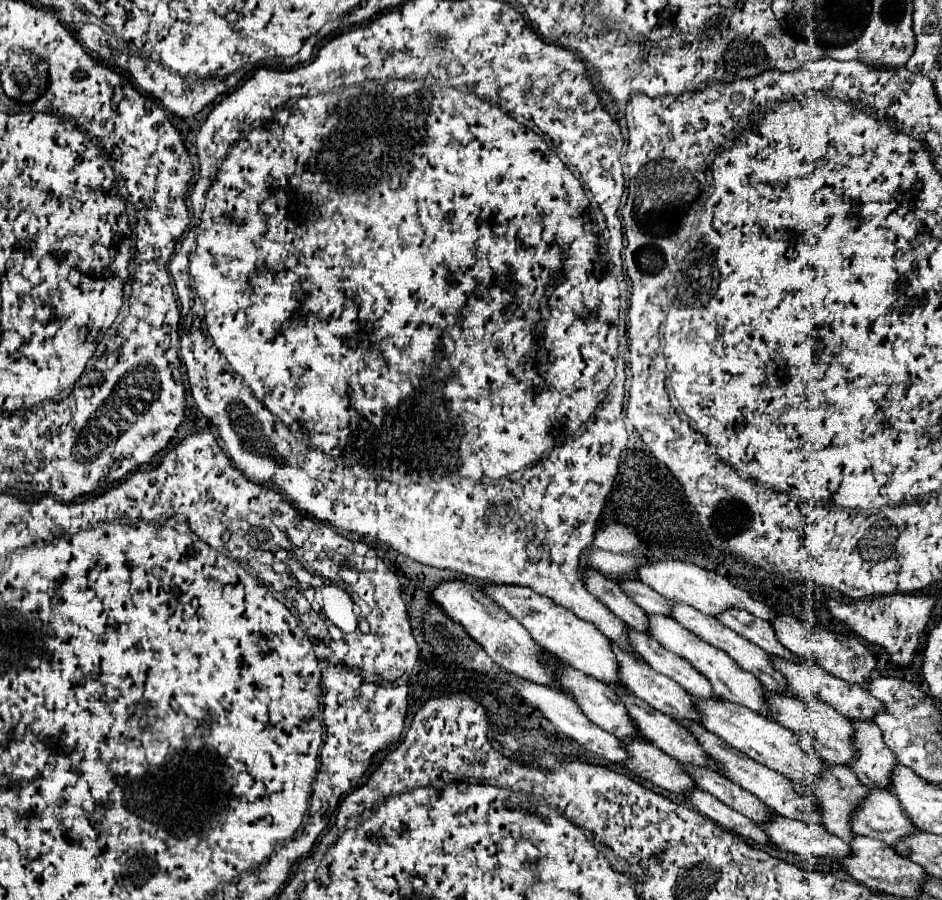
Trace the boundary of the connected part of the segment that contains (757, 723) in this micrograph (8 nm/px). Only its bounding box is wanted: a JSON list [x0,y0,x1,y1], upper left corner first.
[696,699,826,785]

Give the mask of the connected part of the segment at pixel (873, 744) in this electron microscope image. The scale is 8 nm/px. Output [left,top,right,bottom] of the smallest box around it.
[850,721,898,789]

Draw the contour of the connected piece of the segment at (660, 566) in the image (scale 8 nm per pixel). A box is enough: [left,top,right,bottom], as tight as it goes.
[640,561,776,621]

